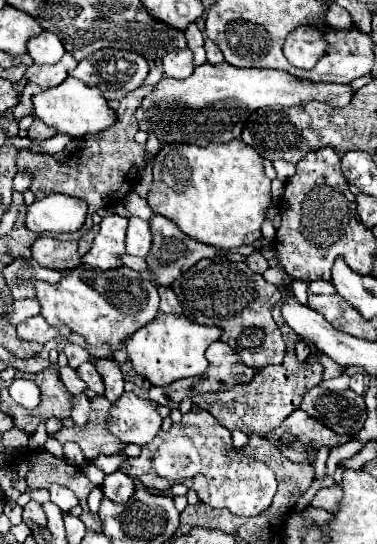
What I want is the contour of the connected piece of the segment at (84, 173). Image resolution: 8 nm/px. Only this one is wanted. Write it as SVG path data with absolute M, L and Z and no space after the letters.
M150 86L138 88L132 94L128 94L122 100L110 100L108 106L112 106L112 110L116 110L116 124L112 128L106 128L98 134L88 134L82 140L82 146L76 148L70 156L68 162L60 164L56 162L50 154L40 154L40 152L32 152L28 148L20 150L18 154L18 170L32 170L34 172L34 180L30 184L30 190L36 196L44 196L48 192L60 192L60 194L68 194L72 198L80 198L88 204L88 216L86 222L80 230L76 232L62 234L61 240L80 241L84 232L92 226L90 216L94 212L98 212L102 206L116 206L122 204L126 194L134 188L136 176L140 176L140 172L146 168L150 154L146 152L146 146L136 144L134 142L134 134L138 132L136 126L136 118L134 118L134 110L140 106L142 98L150 92Z

